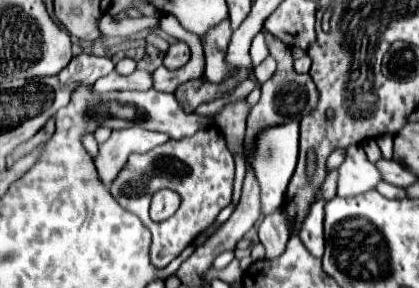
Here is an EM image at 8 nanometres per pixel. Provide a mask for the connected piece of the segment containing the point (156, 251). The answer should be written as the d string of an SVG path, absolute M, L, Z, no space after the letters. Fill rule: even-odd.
M209 128L181 142L169 140L161 144L157 150L151 150L147 154L133 154L125 164L123 172L119 172L115 182L109 186L109 190L125 210L137 214L143 226L151 230L153 234L151 264L157 268L165 268L207 226L211 226L215 216L231 202L233 178L235 178L233 154L229 152L221 130ZM159 188L177 190L177 194L181 196L181 206L175 212L175 218L169 218L165 222L153 222L149 218L149 200Z

